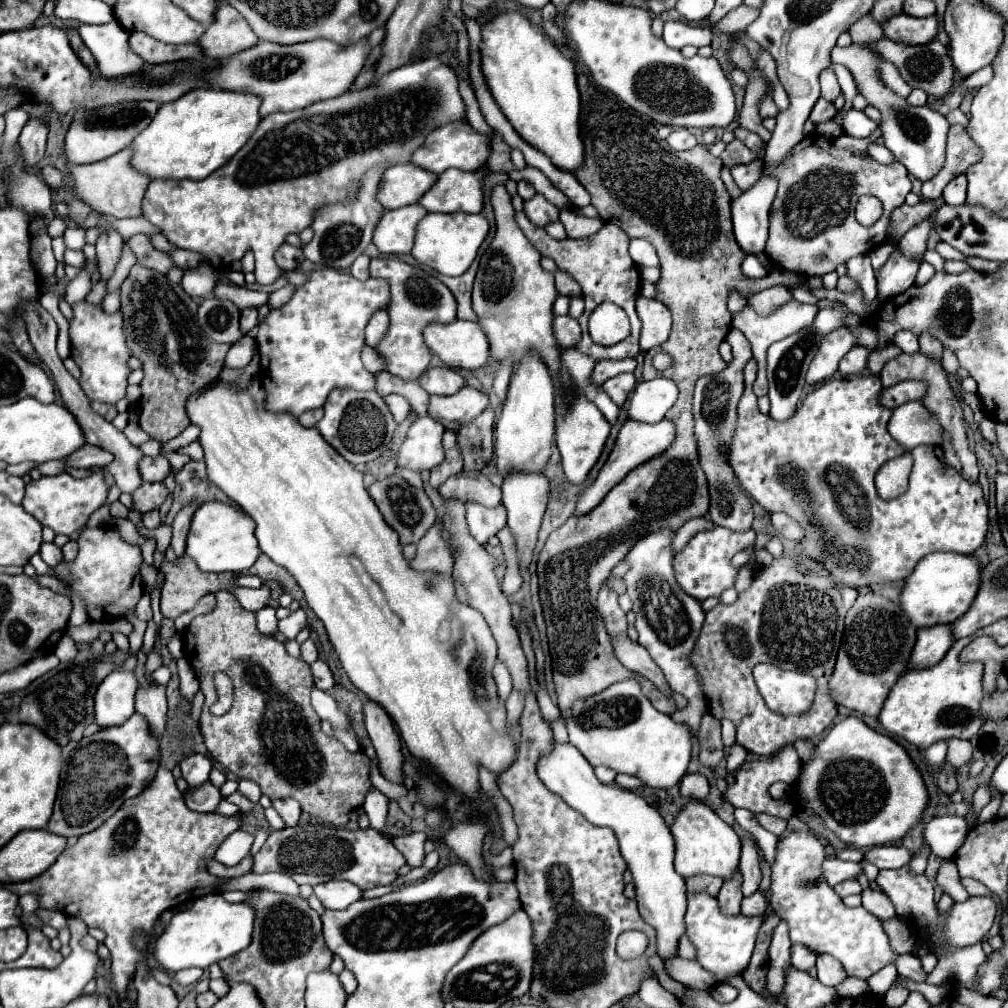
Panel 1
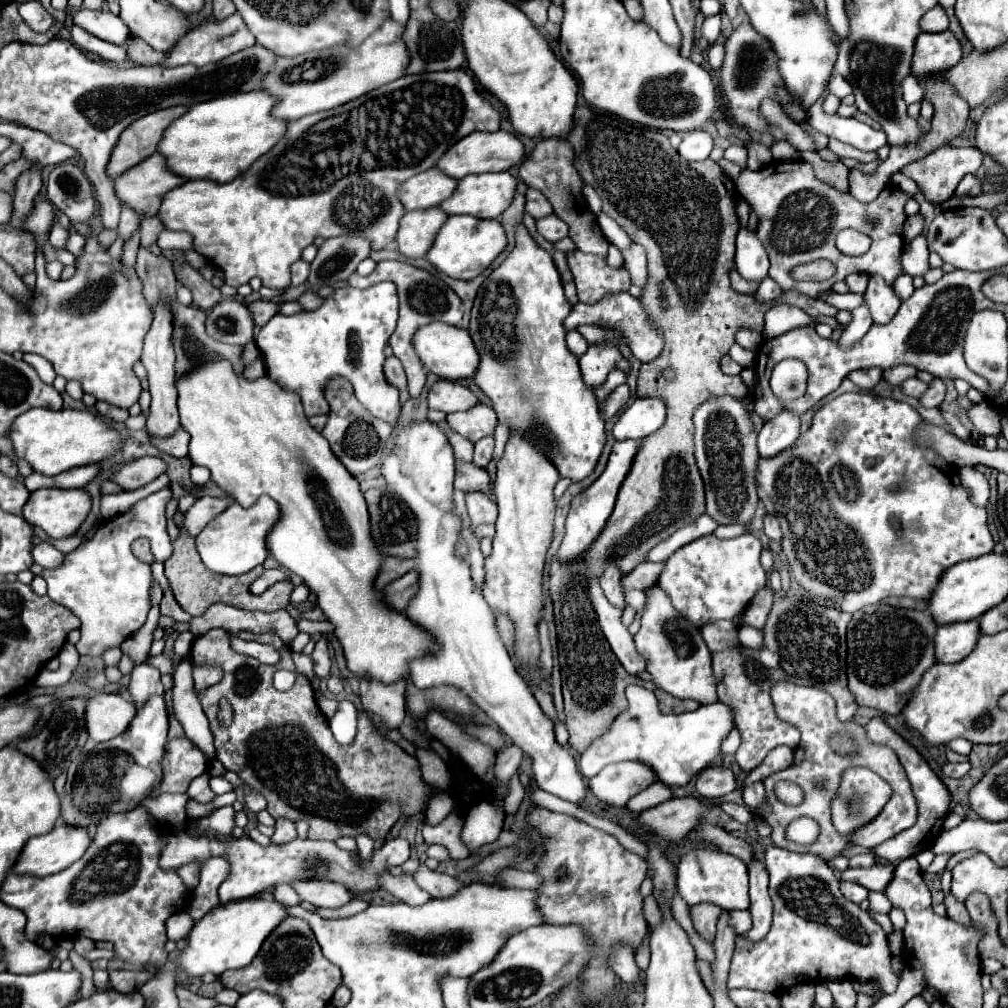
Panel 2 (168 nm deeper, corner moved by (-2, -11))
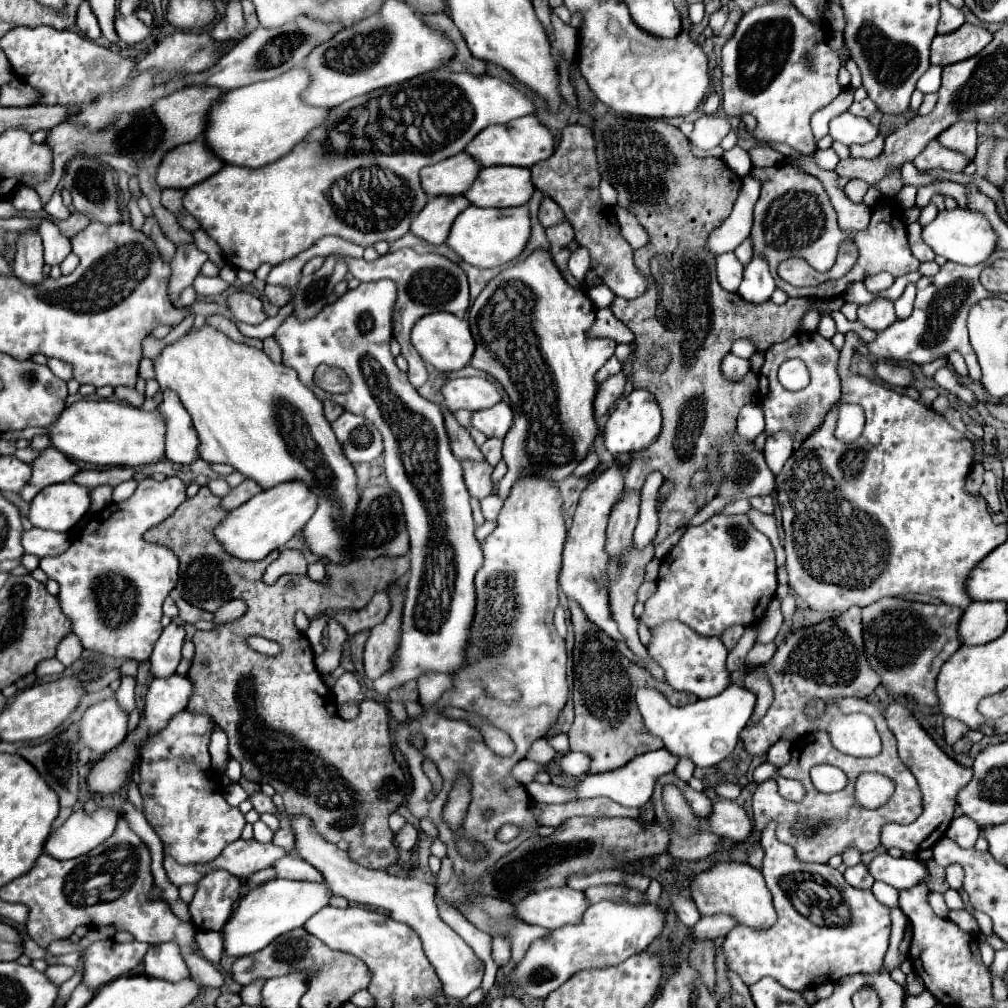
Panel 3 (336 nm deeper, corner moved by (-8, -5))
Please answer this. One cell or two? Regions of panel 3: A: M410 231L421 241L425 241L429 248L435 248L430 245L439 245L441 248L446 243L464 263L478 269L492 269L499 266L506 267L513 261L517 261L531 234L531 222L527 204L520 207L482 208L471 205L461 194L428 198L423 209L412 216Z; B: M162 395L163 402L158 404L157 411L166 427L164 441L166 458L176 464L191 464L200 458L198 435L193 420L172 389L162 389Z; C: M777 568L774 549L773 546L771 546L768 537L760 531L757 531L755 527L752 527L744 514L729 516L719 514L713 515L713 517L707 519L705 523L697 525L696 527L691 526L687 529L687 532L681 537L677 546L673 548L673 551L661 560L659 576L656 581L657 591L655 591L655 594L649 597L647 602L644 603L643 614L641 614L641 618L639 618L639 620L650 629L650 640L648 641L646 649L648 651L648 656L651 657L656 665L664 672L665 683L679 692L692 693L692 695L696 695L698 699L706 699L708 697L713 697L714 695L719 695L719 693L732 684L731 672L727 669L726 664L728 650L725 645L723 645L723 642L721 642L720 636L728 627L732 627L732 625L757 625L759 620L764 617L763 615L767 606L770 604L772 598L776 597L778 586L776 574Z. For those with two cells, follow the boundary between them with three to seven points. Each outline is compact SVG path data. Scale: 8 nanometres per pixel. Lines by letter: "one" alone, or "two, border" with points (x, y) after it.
A: two, border (469, 203), (454, 219), (446, 236), (446, 242)
B: one
C: two, border (650, 630), (663, 620), (675, 619), (683, 621), (704, 636), (714, 635), (719, 637)

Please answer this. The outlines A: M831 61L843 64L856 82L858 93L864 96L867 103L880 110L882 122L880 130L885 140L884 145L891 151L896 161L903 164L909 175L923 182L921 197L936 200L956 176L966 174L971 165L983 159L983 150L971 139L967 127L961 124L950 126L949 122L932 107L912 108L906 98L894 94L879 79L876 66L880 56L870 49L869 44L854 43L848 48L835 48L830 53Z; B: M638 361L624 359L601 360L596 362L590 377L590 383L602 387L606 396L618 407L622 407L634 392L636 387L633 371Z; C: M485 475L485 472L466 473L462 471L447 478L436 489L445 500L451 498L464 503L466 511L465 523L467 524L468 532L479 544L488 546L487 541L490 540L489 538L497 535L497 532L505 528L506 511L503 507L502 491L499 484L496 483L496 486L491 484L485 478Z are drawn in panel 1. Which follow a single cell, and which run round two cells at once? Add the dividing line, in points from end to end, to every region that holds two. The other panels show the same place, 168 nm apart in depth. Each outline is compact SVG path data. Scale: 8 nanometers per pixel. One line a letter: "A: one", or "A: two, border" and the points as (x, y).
A: two, border (950, 126), (945, 139), (945, 159), (943, 165), (934, 175), (923, 182)
B: two, border (632, 373), (618, 373), (610, 377), (602, 386)
C: two, border (464, 503), (468, 500), (475, 500), (487, 507), (502, 505)

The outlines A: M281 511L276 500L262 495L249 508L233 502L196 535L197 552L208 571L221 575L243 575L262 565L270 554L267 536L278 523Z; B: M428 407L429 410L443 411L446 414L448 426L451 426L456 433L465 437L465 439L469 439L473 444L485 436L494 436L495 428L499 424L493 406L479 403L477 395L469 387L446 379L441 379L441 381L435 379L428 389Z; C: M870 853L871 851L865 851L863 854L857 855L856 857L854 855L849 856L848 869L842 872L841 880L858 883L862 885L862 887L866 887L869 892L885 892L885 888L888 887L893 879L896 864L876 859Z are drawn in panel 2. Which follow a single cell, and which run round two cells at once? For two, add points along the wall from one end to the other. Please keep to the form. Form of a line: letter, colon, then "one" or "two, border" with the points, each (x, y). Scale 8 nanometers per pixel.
A: one
B: two, border (478, 403), (467, 410), (446, 414)
C: two, border (877, 859), (868, 867), (848, 868)

